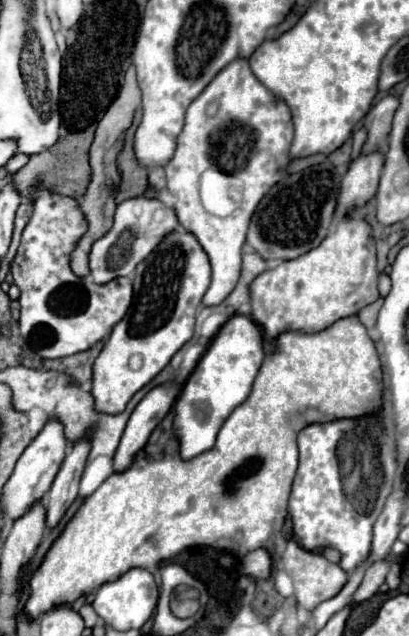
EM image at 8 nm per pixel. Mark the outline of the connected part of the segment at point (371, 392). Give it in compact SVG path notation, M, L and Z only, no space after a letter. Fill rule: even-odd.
M356 315L336 321L326 331L322 329L318 333L302 335L304 339L298 337L296 331L286 331L280 333L274 341L264 341L266 357L256 375L252 393L226 419L214 449L184 461L179 455L179 440L172 427L174 410L169 412L152 432L142 453L134 457L130 469L112 473L90 497L86 497L80 509L50 545L42 563L32 571L28 579L30 597L24 605L26 617L40 619L40 615L54 609L54 605L72 605L78 597L90 595L106 581L116 581L122 577L122 573L134 567L154 571L160 561L172 559L188 547L216 547L230 551L240 559L256 549L266 549L268 553L274 551L274 535L284 525L284 517L288 513L288 497L298 469L297 437L300 429L304 429L304 425L296 423L298 417L294 417L294 413L302 413L302 417L314 423L314 415L308 413L310 409L318 409L324 415L322 421L334 421L344 417L360 417L364 413L378 411L382 405L380 393L384 385L378 353L374 341L368 337L366 327L360 325ZM318 349L336 351L326 357L320 355Z

